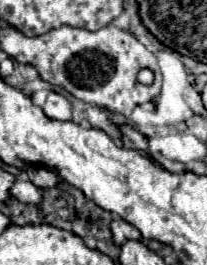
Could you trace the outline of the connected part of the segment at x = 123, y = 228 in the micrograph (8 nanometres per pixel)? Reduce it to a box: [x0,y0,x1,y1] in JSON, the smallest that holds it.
[111,218,143,246]

